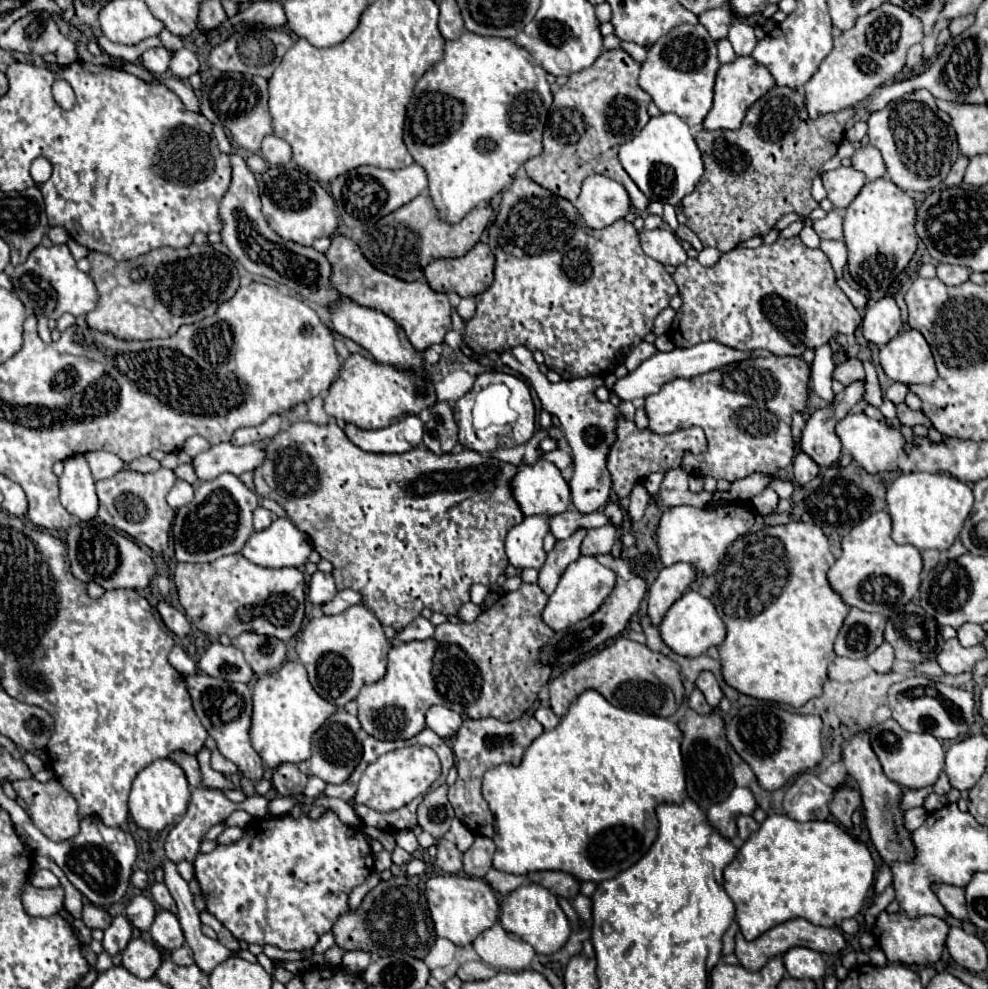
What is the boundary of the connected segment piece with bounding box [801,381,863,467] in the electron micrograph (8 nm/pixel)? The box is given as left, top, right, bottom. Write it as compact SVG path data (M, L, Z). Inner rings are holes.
M855 381L835 395L833 403L817 409L801 433L801 449L821 467L831 467L841 455L841 441L835 435L835 425L863 397L863 381Z

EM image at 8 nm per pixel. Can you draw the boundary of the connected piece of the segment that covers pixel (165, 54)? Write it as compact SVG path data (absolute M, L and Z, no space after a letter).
M153 47L153 49L147 49L141 55L141 59L143 59L143 67L147 71L151 71L153 75L165 75L169 69L171 53L165 47Z

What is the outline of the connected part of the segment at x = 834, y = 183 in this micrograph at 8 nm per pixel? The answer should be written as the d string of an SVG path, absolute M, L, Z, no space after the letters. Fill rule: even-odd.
M837 167L823 175L823 185L827 191L827 199L837 207L845 209L867 183L863 173L857 173L853 167Z

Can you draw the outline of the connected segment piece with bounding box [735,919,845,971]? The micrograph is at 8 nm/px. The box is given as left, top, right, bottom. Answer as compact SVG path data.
M791 919L791 921L785 921L785 923L769 929L761 937L757 937L755 941L745 941L745 937L741 933L737 933L735 941L737 941L735 955L741 961L741 965L745 969L749 969L749 971L761 969L771 957L781 957L785 951L789 951L789 949L793 949L797 945L805 945L807 949L813 949L817 953L827 953L827 955L841 953L845 949L845 937L843 937L841 931L837 931L833 927L817 927L817 925L809 923L807 919Z

